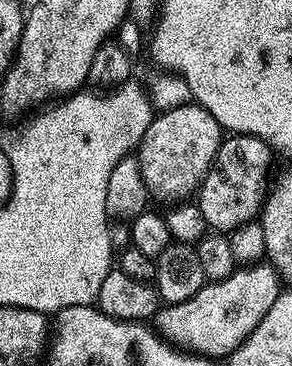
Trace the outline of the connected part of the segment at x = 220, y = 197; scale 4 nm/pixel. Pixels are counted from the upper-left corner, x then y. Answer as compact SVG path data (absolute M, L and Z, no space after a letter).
M229 135L222 140L217 158L195 194L195 204L203 211L203 219L210 230L228 235L240 225L258 220L267 196L265 180L269 177L269 156L269 146L258 137Z

